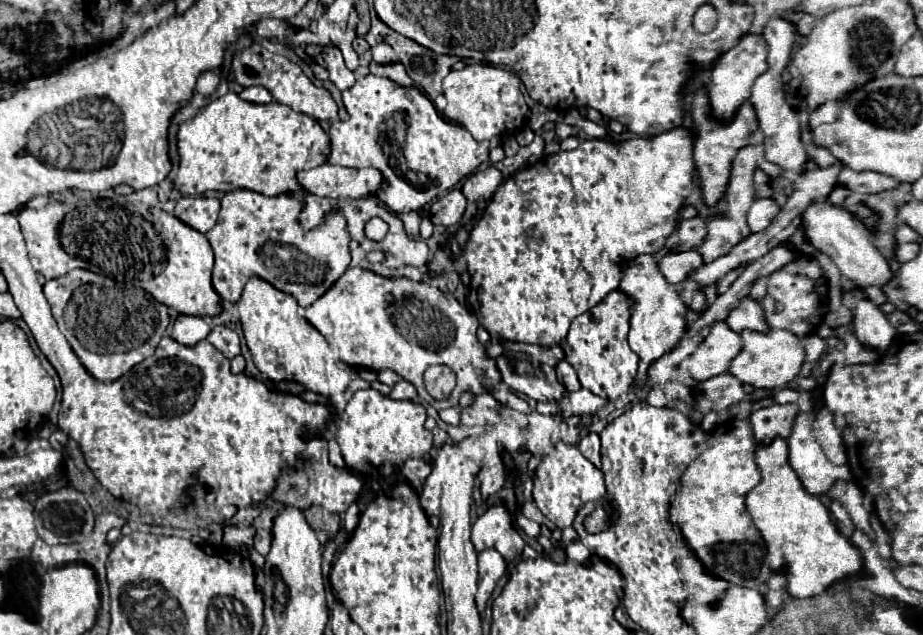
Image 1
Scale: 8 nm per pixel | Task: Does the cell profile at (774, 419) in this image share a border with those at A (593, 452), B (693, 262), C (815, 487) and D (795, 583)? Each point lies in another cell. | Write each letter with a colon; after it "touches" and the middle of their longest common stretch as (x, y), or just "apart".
A: apart
B: apart
C: touches (791, 426)
D: touches (772, 440)

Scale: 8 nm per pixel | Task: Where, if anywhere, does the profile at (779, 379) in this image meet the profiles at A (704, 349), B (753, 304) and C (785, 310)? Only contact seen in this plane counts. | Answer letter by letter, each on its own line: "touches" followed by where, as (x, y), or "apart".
A: touches (735, 353)
B: touches (754, 330)
C: touches (786, 330)

